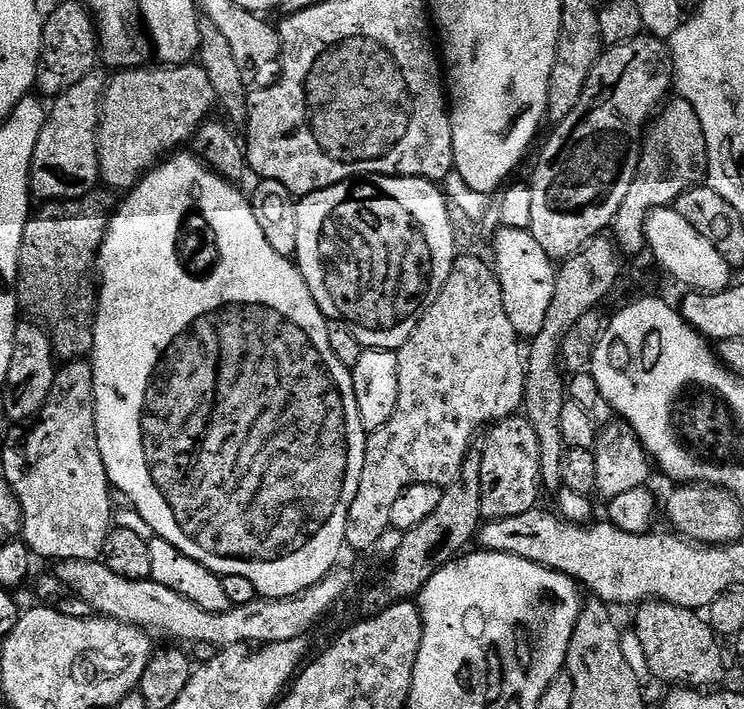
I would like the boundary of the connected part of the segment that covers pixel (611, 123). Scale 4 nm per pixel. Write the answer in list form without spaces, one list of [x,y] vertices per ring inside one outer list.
[[[645,34],[630,42],[611,45],[594,66],[582,98],[578,106],[574,106],[570,118],[551,129],[552,137],[545,142],[530,177],[534,203],[528,207],[528,213],[534,242],[538,242],[538,246],[542,246],[553,261],[567,260],[579,248],[613,227],[622,202],[626,202],[630,182],[634,182],[645,131],[658,109],[669,99],[675,75],[671,47],[657,36]]]

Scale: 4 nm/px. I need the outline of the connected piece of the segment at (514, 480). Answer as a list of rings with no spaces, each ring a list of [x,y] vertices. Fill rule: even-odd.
[[[523,414],[491,425],[488,434],[488,441],[482,447],[482,517],[490,521],[526,514],[537,507],[536,499],[542,493],[538,434],[534,434],[534,426],[530,426]]]

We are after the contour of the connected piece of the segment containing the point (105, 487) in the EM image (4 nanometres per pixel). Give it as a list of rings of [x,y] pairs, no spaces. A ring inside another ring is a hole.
[[[87,359],[67,361],[57,371],[53,389],[46,398],[39,415],[31,426],[9,427],[4,440],[3,479],[14,490],[22,506],[24,527],[22,539],[33,557],[51,562],[61,560],[100,560],[104,554],[104,543],[114,527],[114,507],[108,497],[110,485],[108,471],[98,450],[96,433],[96,395],[94,374]]]

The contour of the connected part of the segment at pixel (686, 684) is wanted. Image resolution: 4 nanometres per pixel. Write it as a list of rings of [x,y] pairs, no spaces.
[[[649,600],[641,603],[635,612],[636,640],[654,679],[672,684],[668,686],[697,690],[712,690],[719,685],[716,683],[724,676],[724,652],[711,624],[699,611],[679,608],[665,600]]]

